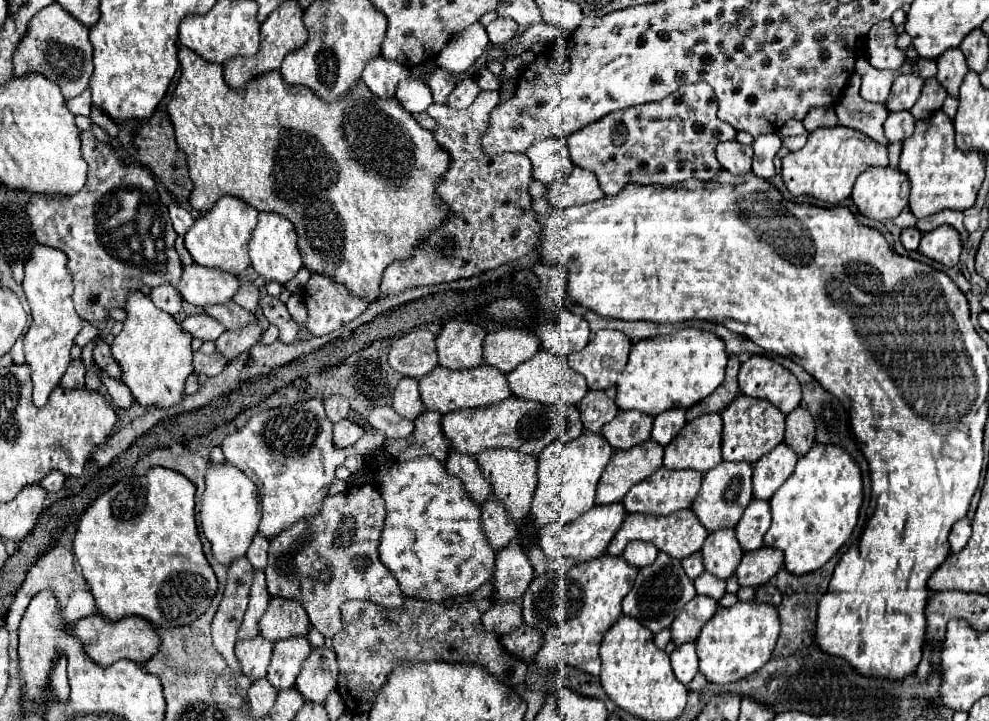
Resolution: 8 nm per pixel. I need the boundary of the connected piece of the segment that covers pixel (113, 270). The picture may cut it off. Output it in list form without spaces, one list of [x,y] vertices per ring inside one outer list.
[[[84,131],[80,139],[82,155],[90,165],[86,187],[74,197],[30,195],[26,211],[38,243],[60,249],[68,255],[68,271],[74,281],[76,313],[84,321],[96,323],[106,321],[110,309],[124,307],[128,293],[138,291],[142,285],[156,287],[172,283],[178,287],[182,265],[178,253],[174,251],[174,241],[178,235],[172,229],[166,209],[160,211],[162,237],[156,241],[156,255],[152,259],[142,253],[142,241],[140,245],[132,245],[132,249],[128,245],[128,239],[136,233],[132,197],[158,197],[150,171],[126,165],[110,145],[94,139],[90,131]]]

